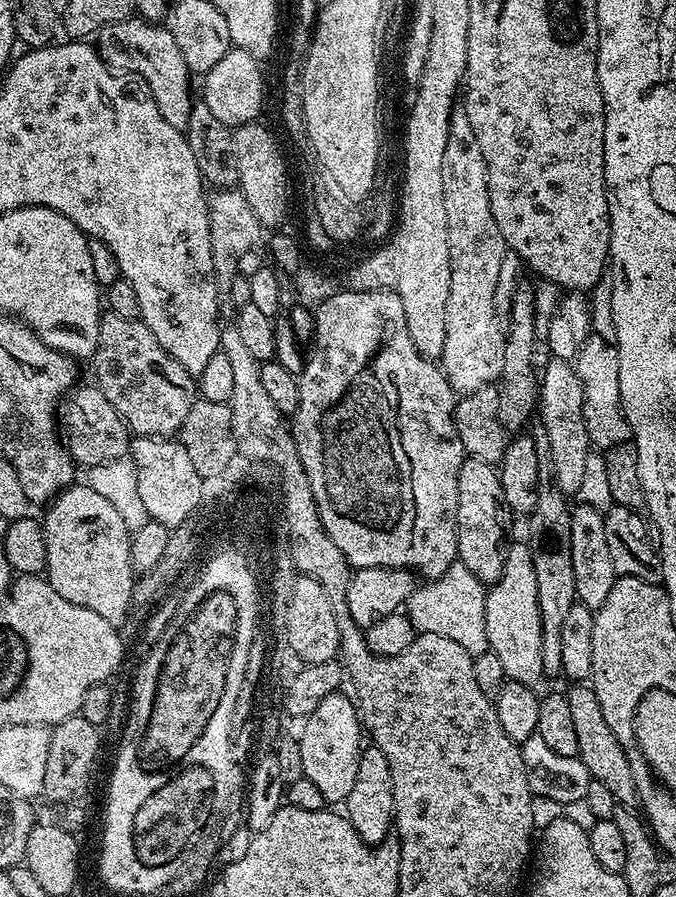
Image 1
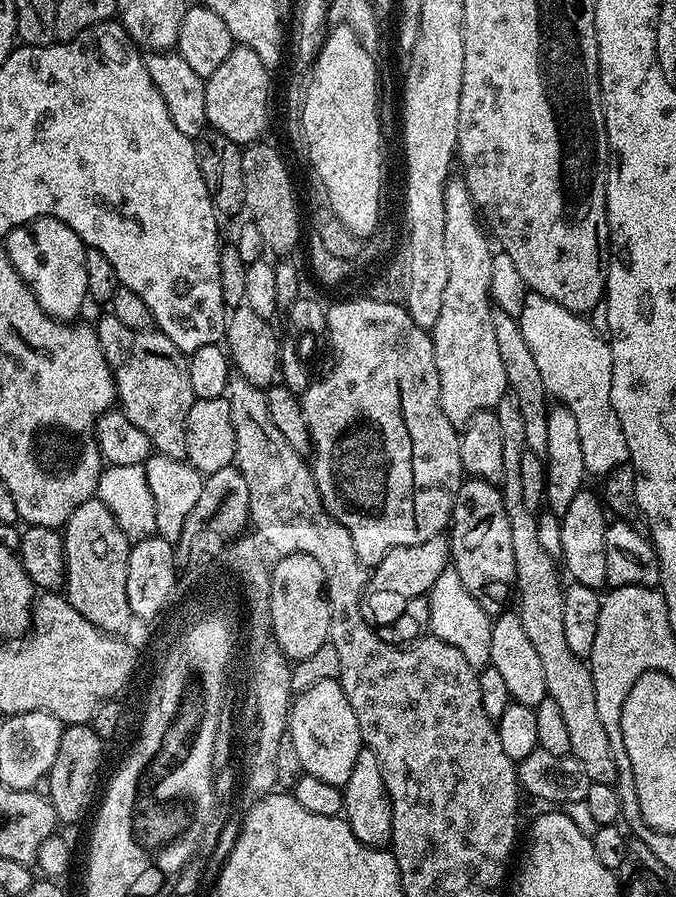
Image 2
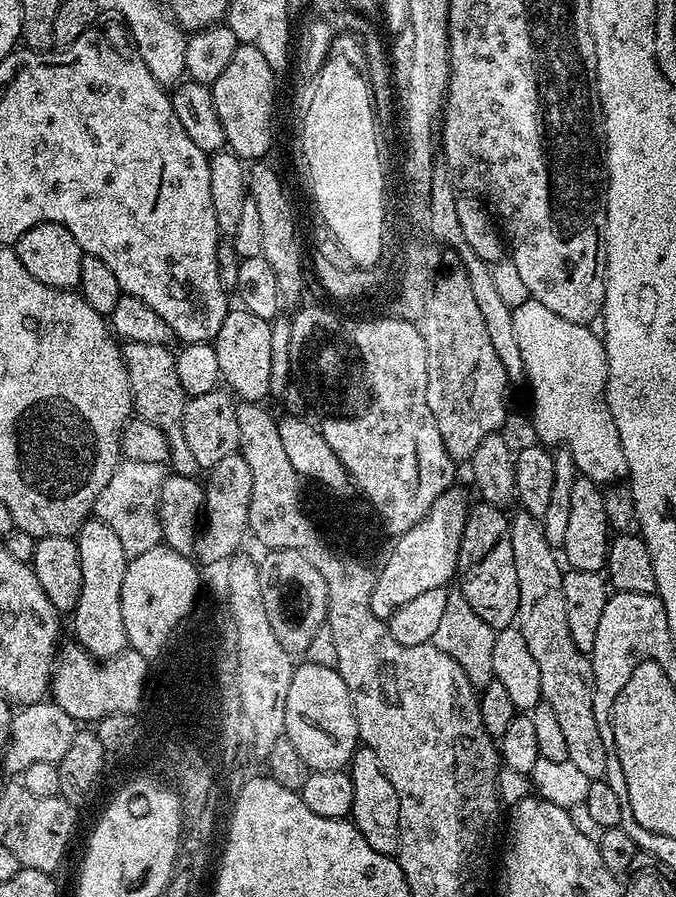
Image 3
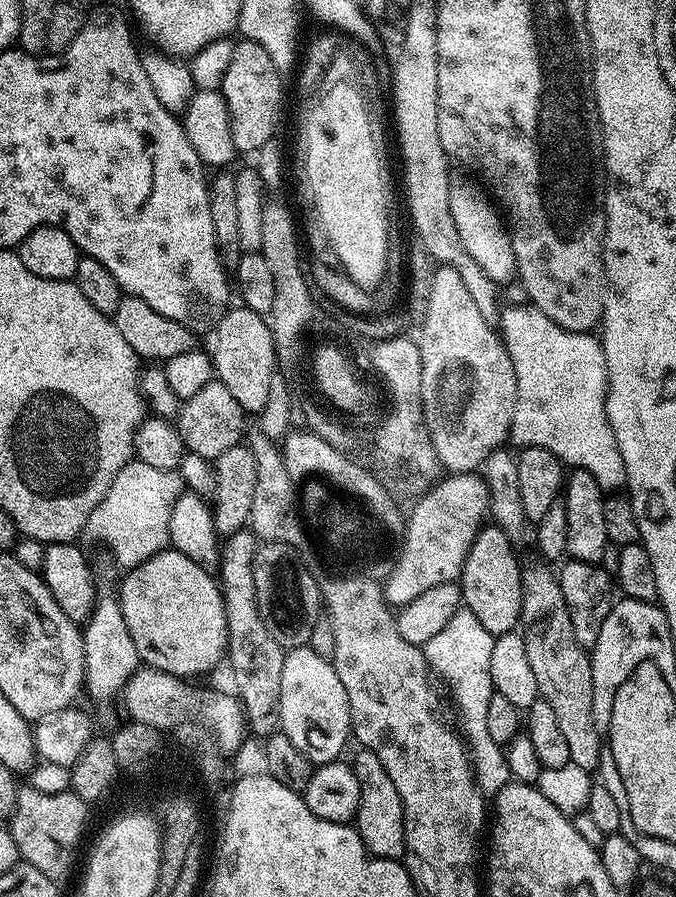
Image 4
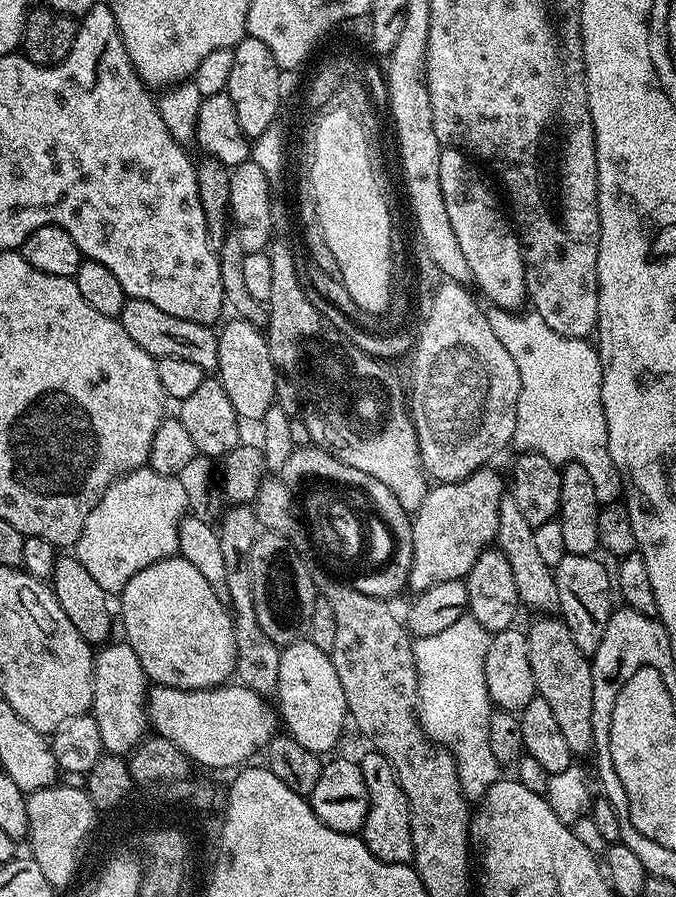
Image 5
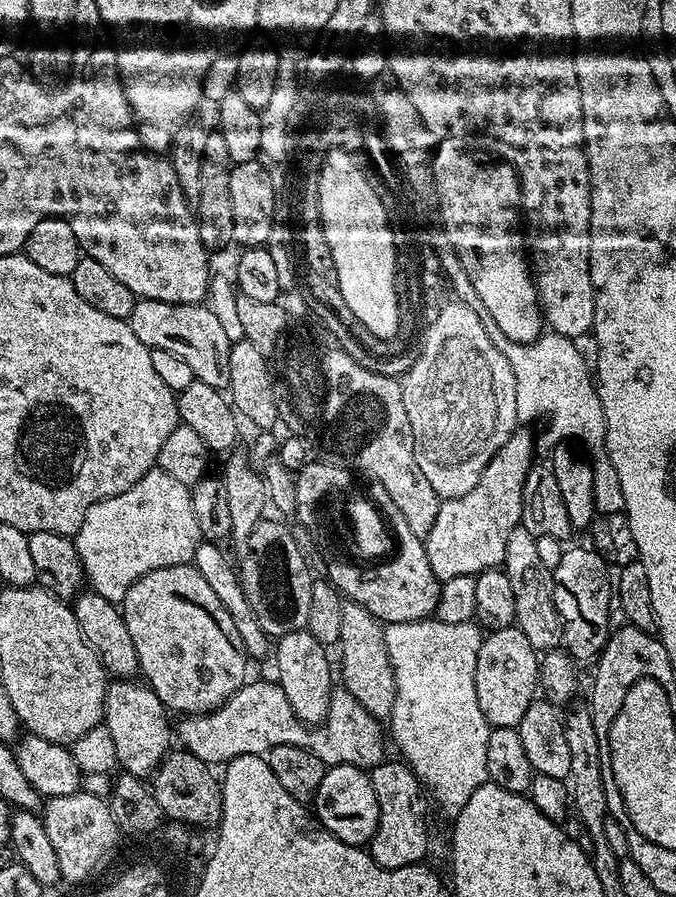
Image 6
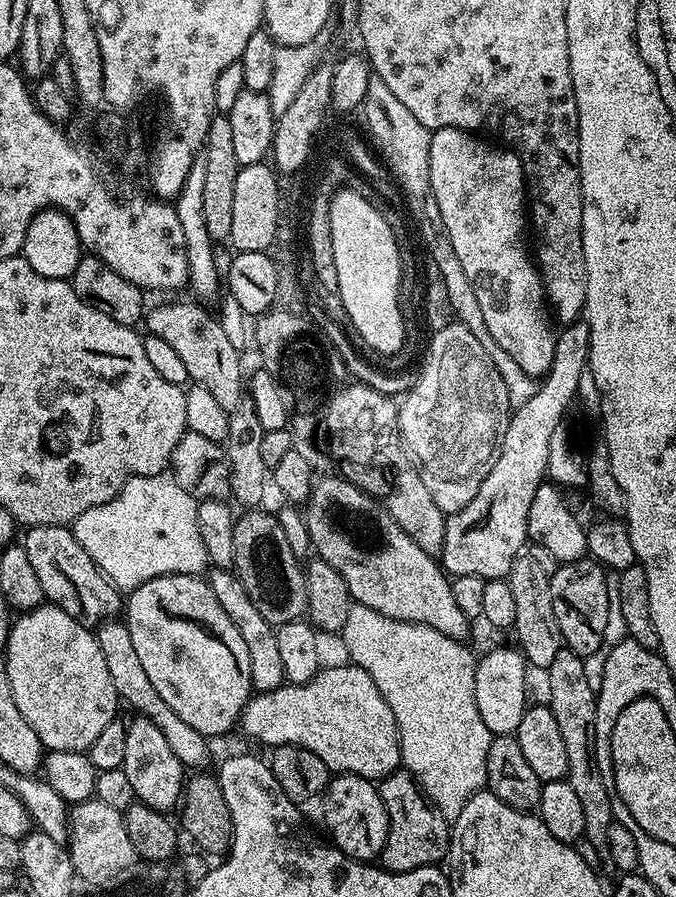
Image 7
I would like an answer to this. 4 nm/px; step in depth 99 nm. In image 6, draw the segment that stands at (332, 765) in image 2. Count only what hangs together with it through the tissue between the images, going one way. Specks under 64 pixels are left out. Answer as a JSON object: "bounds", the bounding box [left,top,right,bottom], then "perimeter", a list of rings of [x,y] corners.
{"bounds":[274,630,334,726],"perimeter":[[[307,630],[302,632],[291,632],[279,637],[274,644],[274,656],[276,652],[276,676],[275,679],[280,689],[286,694],[286,702],[294,710],[294,714],[303,724],[315,726],[324,723],[330,696],[334,687],[334,668],[328,665],[328,656],[325,645],[314,638]]]}

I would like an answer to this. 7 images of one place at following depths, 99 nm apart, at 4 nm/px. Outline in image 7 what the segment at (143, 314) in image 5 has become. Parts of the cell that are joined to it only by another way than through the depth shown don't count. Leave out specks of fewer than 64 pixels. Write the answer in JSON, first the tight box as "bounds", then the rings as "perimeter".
{"bounds":[146,302,246,412],"perimeter":[[[200,302],[192,304],[160,304],[146,312],[147,331],[170,342],[170,347],[182,358],[186,374],[192,384],[206,386],[222,410],[233,412],[246,396],[246,372],[240,369],[240,352],[232,336],[207,312]]]}

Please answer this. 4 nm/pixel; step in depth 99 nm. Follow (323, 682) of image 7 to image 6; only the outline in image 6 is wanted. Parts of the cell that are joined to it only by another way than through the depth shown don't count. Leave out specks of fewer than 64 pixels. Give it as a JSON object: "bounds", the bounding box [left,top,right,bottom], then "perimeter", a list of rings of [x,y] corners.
{"bounds":[178,679,386,770],"perimeter":[[[269,679],[270,681],[254,680],[244,683],[215,712],[188,714],[181,719],[184,721],[181,722],[180,728],[178,724],[178,740],[179,743],[180,740],[184,743],[181,745],[183,745],[187,752],[194,754],[209,766],[216,766],[219,760],[227,762],[238,758],[242,754],[258,756],[267,754],[272,747],[293,744],[294,746],[305,747],[306,750],[312,751],[326,766],[349,764],[350,766],[358,766],[365,770],[371,770],[384,763],[386,759],[386,753],[384,753],[384,736],[386,740],[386,732],[385,729],[384,732],[380,729],[381,721],[374,714],[370,714],[370,710],[366,706],[362,706],[362,702],[358,702],[358,698],[354,698],[354,694],[350,694],[344,687],[333,687],[332,695],[330,696],[330,706],[328,707],[324,723],[309,726],[303,724],[294,714],[290,702],[286,702],[286,694],[280,689],[279,683],[273,682],[271,679]]]}

